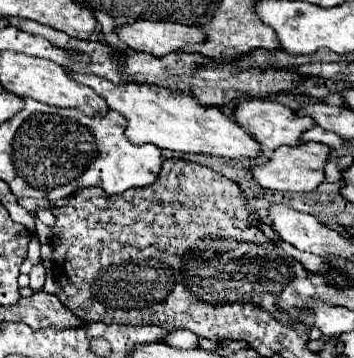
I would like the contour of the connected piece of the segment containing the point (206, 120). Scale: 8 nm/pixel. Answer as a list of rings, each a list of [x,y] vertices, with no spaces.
[[[66,70],[74,80],[90,86],[98,96],[102,96],[110,110],[120,112],[128,126],[126,138],[132,144],[154,144],[158,148],[168,148],[176,152],[194,152],[194,154],[210,154],[224,158],[254,158],[260,152],[260,144],[250,138],[232,118],[228,118],[218,106],[200,106],[198,100],[190,92],[170,92],[160,86],[122,82],[114,84],[100,76],[92,74],[76,74]]]

